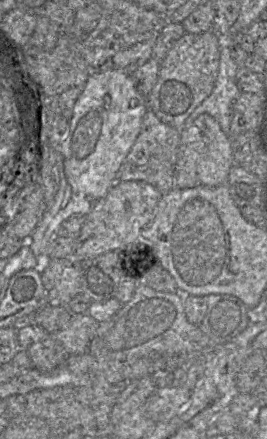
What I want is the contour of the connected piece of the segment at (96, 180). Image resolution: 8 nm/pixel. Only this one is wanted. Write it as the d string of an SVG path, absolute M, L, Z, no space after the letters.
M113 66L90 73L74 104L68 135L60 145L58 191L27 241L37 258L46 259L48 244L62 222L72 216L86 216L118 181L121 165L139 135L147 111L146 97L138 93L131 75Z

